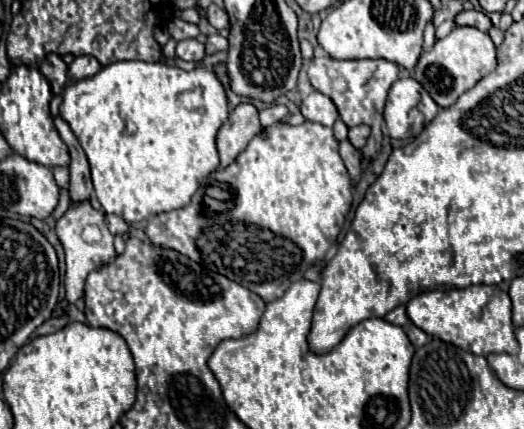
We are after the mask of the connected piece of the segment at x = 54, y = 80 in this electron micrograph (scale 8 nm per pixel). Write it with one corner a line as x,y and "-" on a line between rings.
46,54
40,62
40,72
48,78
52,92
60,94
68,82
68,66
58,54

